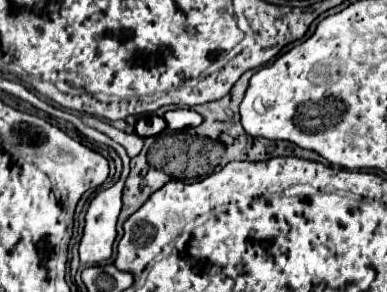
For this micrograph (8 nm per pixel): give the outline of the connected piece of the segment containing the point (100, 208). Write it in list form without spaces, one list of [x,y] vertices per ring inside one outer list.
[[[122,175],[118,183],[110,189],[100,191],[86,213],[84,237],[80,241],[80,263],[100,263],[110,259],[112,245],[116,239],[116,219],[122,207],[122,187],[126,177]]]

